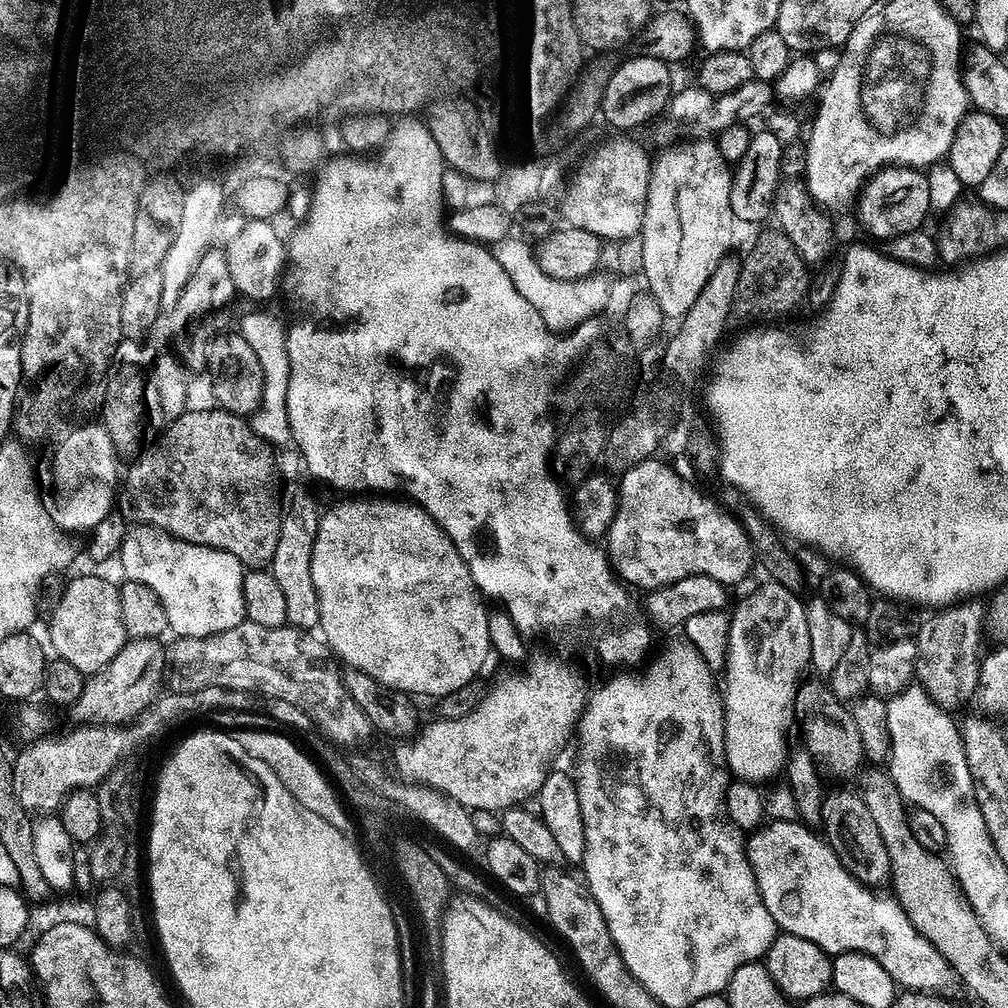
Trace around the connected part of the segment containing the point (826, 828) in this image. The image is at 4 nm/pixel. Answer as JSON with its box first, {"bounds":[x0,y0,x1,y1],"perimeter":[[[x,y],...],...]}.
{"bounds":[822,792,891,890],"perimeter":[[[834,792],[825,795],[822,802],[822,832],[829,846],[838,854],[838,862],[846,866],[853,878],[871,890],[880,890],[891,878],[889,855],[882,837],[878,834],[877,823],[874,822],[859,793]]]}

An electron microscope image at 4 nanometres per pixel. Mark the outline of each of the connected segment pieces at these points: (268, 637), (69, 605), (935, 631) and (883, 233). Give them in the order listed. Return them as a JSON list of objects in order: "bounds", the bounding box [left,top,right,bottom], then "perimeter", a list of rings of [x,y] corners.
[{"bounds":[170,619,370,749],"perimeter":[[[245,619],[244,623],[234,626],[231,630],[222,630],[222,634],[194,638],[186,636],[175,641],[177,644],[170,648],[170,680],[174,683],[175,691],[198,691],[202,687],[220,686],[237,693],[260,693],[265,697],[286,699],[293,706],[298,706],[303,714],[312,720],[315,731],[321,737],[327,738],[337,746],[345,749],[352,748],[356,739],[364,740],[370,733],[370,725],[366,714],[350,698],[344,685],[341,665],[338,663],[333,651],[324,643],[319,635],[303,628],[285,626],[271,628],[258,626]]]},{"bounds":[47,576,126,674],"perimeter":[[[76,576],[73,580],[69,579],[67,583],[64,585],[64,593],[62,594],[62,598],[57,601],[56,604],[51,605],[50,612],[52,612],[52,617],[48,620],[48,640],[47,643],[50,645],[52,643],[52,648],[56,653],[54,653],[55,659],[65,660],[66,662],[70,662],[70,666],[75,666],[79,672],[83,672],[85,674],[93,674],[96,672],[102,672],[105,667],[109,664],[109,662],[114,658],[116,654],[120,650],[122,650],[124,643],[126,641],[126,637],[124,635],[124,627],[122,626],[122,610],[120,609],[120,590],[119,587],[114,583],[111,584],[108,580],[103,580],[100,576]]]},{"bounds":[915,600,985,712],"perimeter":[[[971,600],[951,605],[933,613],[924,621],[916,636],[915,679],[924,688],[933,703],[952,712],[976,692],[980,673],[980,640],[983,637],[985,609],[979,601]]]},{"bounds":[855,166,932,242],"perimeter":[[[885,166],[864,181],[855,208],[860,215],[861,226],[870,235],[877,236],[876,240],[880,242],[923,229],[924,219],[932,212],[927,175],[919,168]]]}]

